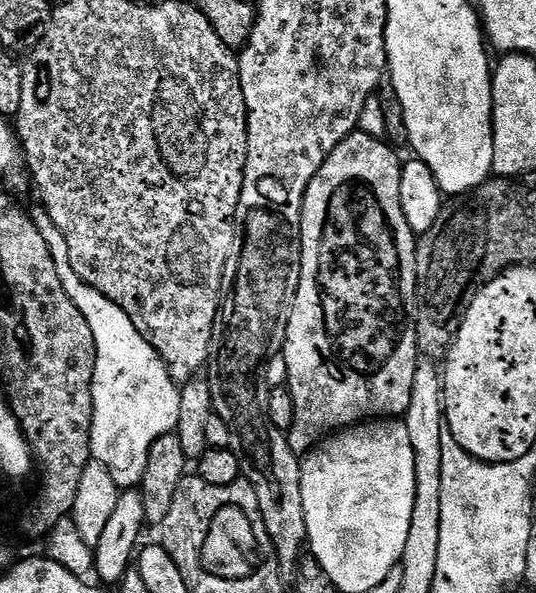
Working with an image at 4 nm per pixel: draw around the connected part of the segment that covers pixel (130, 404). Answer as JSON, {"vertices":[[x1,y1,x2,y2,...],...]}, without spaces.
{"vertices":[[45,210,34,216,34,224,38,232,44,234,44,242,48,242,48,250,52,250,52,262,56,262,56,274,60,274,60,282,76,302,76,310,88,318,88,326,92,326,92,338,96,338,96,370,92,378,92,402,94,403,94,417,92,418,92,434,90,435,90,454,99,460,112,474,119,490,134,490,141,485,144,478,144,466,148,466,148,450,152,450,152,442,161,436,169,436,178,427,180,418,180,388,168,374,166,364,156,354,156,350,136,330,132,318,116,302,109,300,100,290,88,286,76,270,72,270,72,258,68,258,68,242,64,234,52,222,52,218]]}

